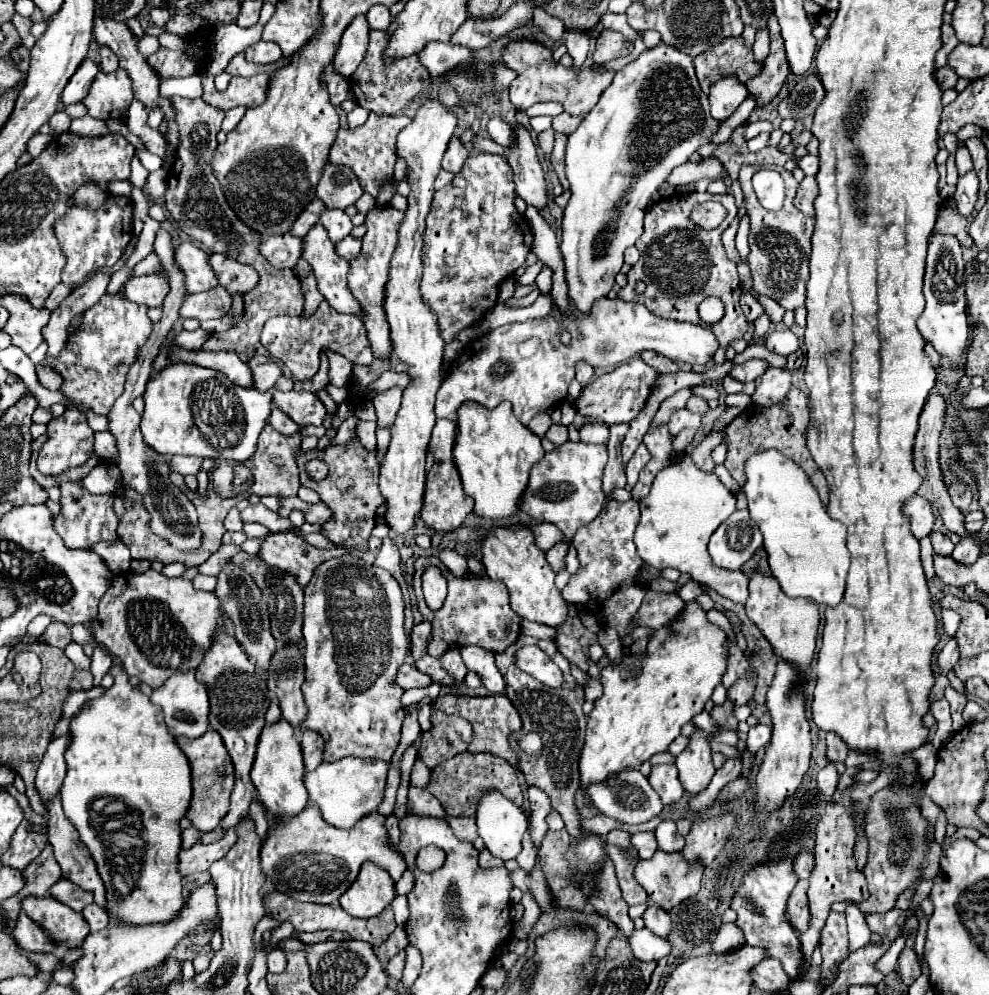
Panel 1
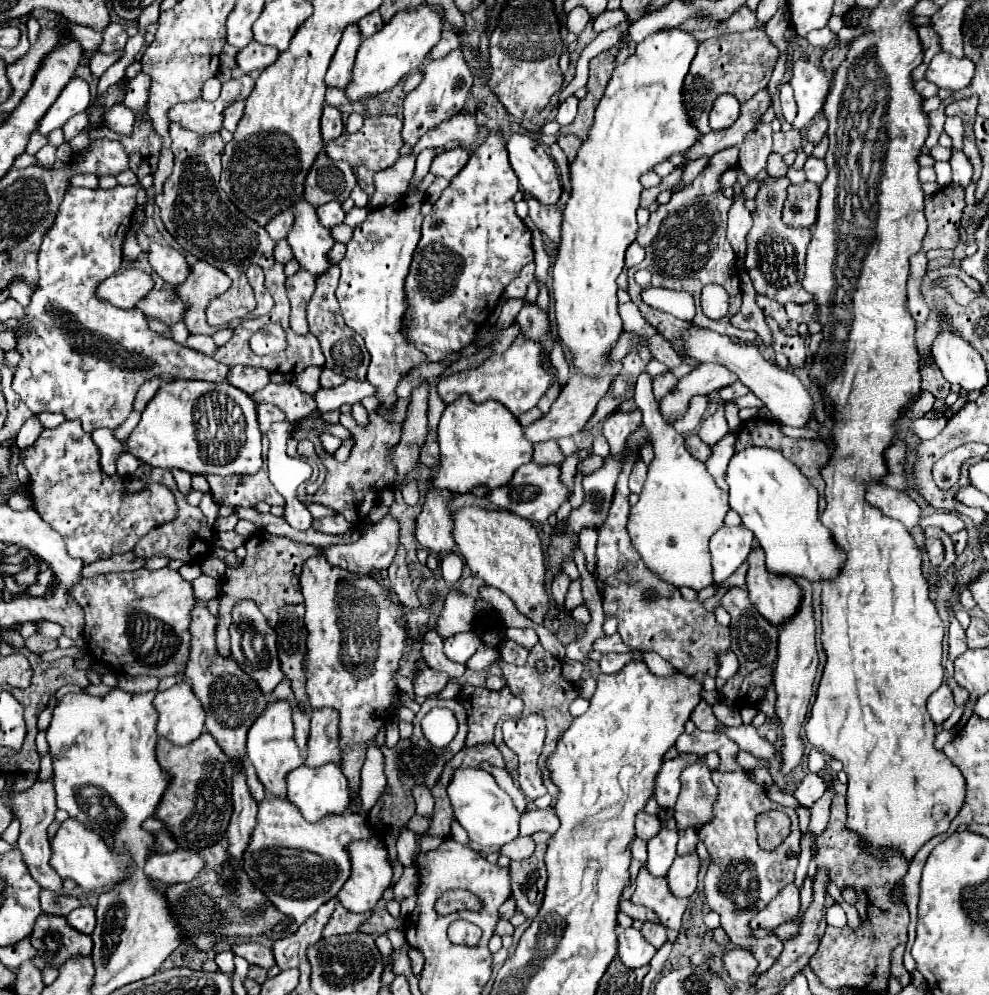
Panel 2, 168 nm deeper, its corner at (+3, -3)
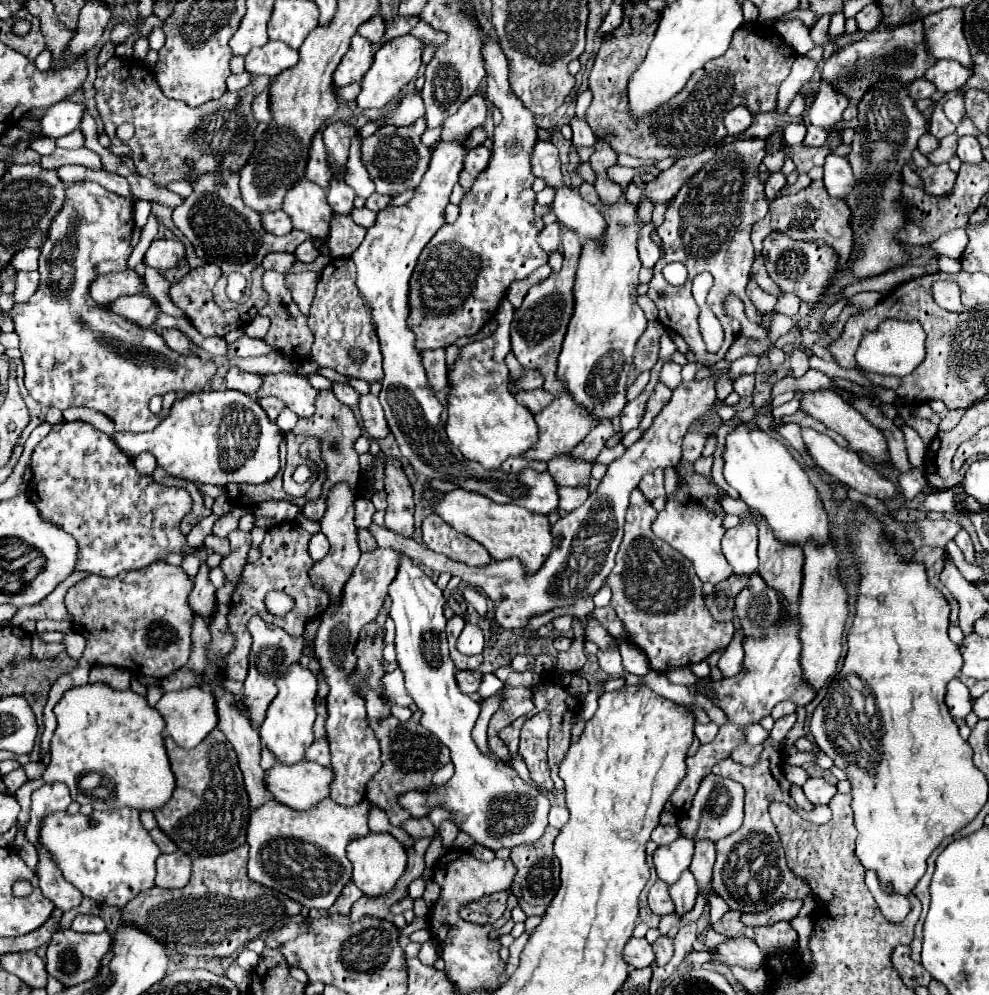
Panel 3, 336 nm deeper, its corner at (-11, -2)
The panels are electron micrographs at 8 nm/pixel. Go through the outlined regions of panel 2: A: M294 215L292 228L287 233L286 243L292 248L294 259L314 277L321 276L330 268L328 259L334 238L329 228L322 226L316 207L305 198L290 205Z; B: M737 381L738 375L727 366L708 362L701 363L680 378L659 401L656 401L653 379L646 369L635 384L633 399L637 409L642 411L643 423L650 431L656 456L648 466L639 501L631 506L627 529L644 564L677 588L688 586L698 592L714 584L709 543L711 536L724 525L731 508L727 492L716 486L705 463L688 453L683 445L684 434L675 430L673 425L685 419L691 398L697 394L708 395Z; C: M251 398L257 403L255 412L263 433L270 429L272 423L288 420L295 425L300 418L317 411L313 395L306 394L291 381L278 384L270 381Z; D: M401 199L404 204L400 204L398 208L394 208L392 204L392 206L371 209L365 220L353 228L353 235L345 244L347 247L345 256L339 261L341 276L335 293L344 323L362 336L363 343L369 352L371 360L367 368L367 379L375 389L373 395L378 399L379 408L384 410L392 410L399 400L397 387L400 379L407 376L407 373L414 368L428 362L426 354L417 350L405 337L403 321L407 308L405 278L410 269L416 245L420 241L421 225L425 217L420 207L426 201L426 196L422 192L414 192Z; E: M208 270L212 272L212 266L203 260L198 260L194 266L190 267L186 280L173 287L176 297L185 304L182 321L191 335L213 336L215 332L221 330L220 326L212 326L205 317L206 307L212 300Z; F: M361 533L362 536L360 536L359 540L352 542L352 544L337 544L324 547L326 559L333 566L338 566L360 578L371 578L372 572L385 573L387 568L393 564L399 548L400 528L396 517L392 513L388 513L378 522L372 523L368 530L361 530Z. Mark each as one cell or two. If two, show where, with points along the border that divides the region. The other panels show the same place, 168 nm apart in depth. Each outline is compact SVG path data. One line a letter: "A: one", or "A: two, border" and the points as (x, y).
A: one
B: two, border (659, 401), (657, 406), (658, 415), (665, 423), (672, 427)
C: two, border (257, 403), (273, 403), (283, 413), (285, 419)
D: one
E: one
F: one

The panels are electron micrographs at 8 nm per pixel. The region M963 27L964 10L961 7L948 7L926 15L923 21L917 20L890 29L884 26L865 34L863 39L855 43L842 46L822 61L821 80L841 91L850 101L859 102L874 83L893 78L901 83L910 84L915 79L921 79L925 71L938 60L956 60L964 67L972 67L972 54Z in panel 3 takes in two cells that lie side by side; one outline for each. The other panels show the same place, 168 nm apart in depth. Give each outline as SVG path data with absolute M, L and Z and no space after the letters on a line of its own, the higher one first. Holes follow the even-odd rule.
M948 7L923 18L925 44L936 60L956 60L972 67L972 54L964 36L964 10Z
M917 20L890 29L884 26L865 34L863 39L855 43L842 46L822 61L820 72L821 80L825 80L835 90L841 91L850 101L859 102L874 83L893 78L901 83L910 84L915 79L921 79L925 71L936 63L935 55L929 54L925 44L924 23Z

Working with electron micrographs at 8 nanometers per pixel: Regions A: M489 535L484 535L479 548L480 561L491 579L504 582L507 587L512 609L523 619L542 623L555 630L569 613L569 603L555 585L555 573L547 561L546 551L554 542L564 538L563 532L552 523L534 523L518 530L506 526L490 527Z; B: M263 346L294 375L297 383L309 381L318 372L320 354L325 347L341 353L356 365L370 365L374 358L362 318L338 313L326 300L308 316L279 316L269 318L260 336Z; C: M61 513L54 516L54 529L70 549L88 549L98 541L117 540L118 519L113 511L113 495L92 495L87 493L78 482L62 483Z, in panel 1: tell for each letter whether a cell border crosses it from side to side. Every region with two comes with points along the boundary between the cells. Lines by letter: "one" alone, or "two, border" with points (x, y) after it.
A: two, border (527, 526), (532, 532), (534, 542), (545, 552)
B: one
C: one

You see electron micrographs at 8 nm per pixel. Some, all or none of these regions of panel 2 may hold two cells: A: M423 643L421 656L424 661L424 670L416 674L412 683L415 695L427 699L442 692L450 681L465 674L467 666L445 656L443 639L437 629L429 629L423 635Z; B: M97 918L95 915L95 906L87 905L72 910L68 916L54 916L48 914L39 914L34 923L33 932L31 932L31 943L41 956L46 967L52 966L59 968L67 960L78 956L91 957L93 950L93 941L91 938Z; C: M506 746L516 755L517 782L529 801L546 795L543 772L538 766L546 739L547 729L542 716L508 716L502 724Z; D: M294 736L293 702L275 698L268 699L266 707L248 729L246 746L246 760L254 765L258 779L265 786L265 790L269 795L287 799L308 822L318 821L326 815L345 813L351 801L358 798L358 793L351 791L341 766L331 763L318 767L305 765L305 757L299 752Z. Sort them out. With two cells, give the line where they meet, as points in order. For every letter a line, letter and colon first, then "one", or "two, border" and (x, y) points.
A: two, border (424, 666), (426, 665), (444, 672), (452, 679)
B: two, border (65, 917), (65, 921), (75, 930), (90, 935)
C: one
D: two, border (304, 765), (294, 767), (285, 775), (286, 798)

